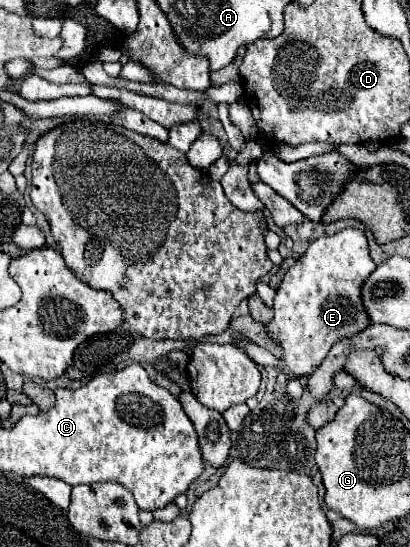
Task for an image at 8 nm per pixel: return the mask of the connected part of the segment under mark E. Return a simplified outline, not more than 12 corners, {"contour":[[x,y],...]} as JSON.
{"contour":[[364,232],[310,244],[276,290],[266,336],[310,376],[370,326]]}

